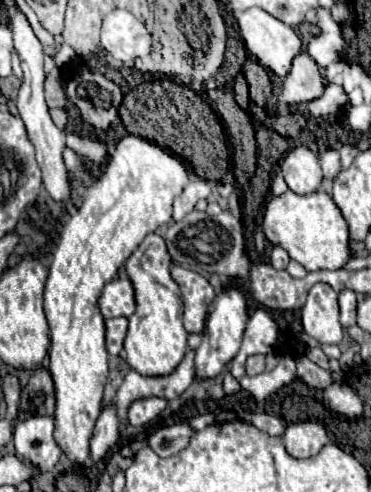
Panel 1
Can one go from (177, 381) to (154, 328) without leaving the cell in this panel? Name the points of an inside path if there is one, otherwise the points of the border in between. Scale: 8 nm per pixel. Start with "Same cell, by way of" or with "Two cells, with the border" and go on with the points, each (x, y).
Two cells, with the border (130, 368), (146, 376), (170, 375), (183, 360), (188, 348)

